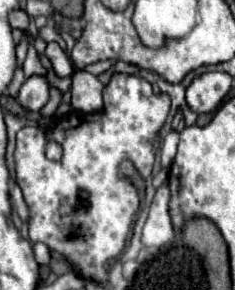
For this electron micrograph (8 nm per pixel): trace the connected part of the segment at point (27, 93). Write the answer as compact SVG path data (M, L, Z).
M30 77L24 81L20 95L18 95L18 103L26 109L26 111L40 111L46 103L48 103L48 83L44 77Z

